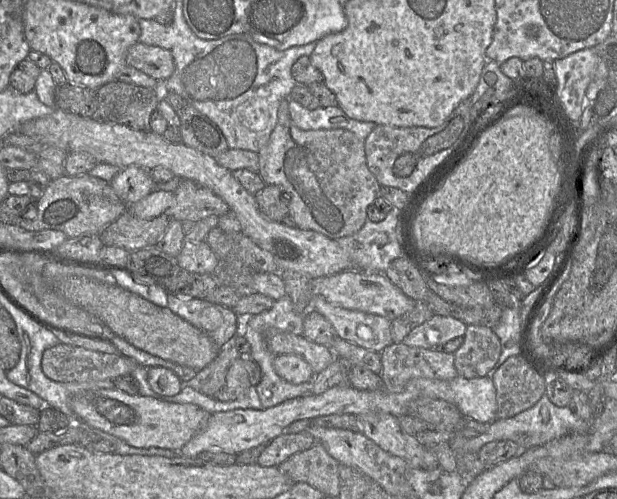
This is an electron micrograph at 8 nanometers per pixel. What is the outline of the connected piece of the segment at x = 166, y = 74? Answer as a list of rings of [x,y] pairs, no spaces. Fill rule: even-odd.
[[[136,42],[129,47],[126,64],[157,81],[168,79],[174,72],[174,59],[169,50]]]

